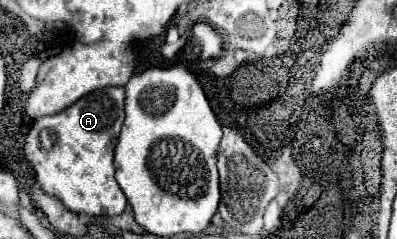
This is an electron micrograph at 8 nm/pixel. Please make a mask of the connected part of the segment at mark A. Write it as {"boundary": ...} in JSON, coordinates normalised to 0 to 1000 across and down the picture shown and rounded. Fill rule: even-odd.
{"boundary":[[[257,368],[217,393],[176,452],[106,485],[65,569],[65,661],[96,762],[141,812],[161,862],[217,904],[297,904],[317,870],[317,820],[287,745],[287,611],[312,519],[312,368]]]}

